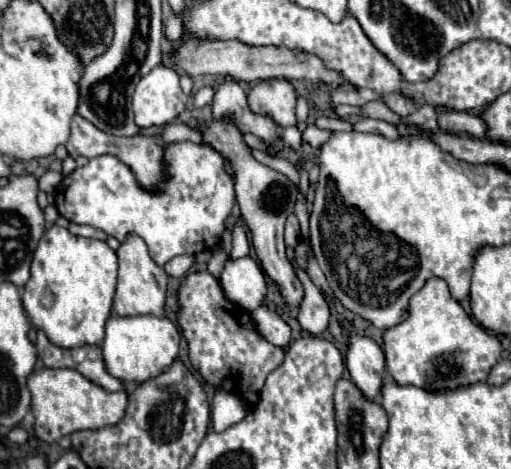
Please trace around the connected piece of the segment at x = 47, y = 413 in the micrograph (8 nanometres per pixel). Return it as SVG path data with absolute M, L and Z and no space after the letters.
M40 369L28 375L28 391L32 393L32 413L34 413L34 431L36 437L52 443L58 441L62 435L70 435L80 429L100 429L104 425L116 425L120 417L124 417L124 409L128 405L128 397L124 391L106 391L104 387L88 381L76 369Z

